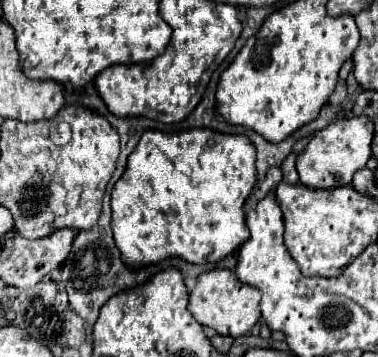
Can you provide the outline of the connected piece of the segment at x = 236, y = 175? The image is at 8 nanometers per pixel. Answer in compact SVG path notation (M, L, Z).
M190 129L190 131L176 133L176 135L166 135L160 131L146 131L140 137L132 155L128 157L128 165L126 165L124 175L120 177L120 181L116 181L116 185L112 189L112 231L114 231L114 243L122 253L122 261L134 269L140 269L146 265L156 265L156 263L162 263L164 259L170 259L170 257L180 257L188 263L202 265L202 263L218 263L226 255L236 253L242 247L242 243L246 243L246 239L250 237L248 227L244 223L244 219L246 219L244 203L250 197L254 183L256 183L254 159L256 159L256 149L250 143L250 139L244 135L224 135L224 133L216 133L210 129Z

